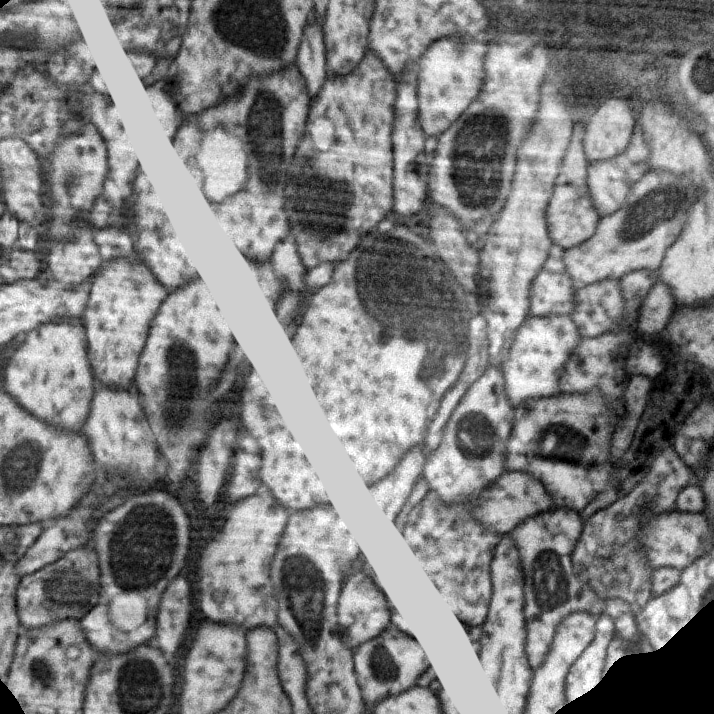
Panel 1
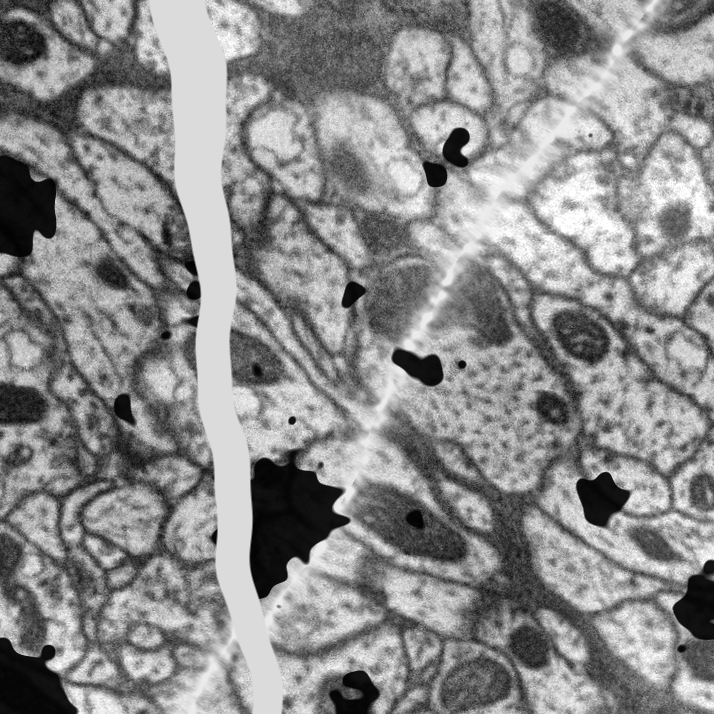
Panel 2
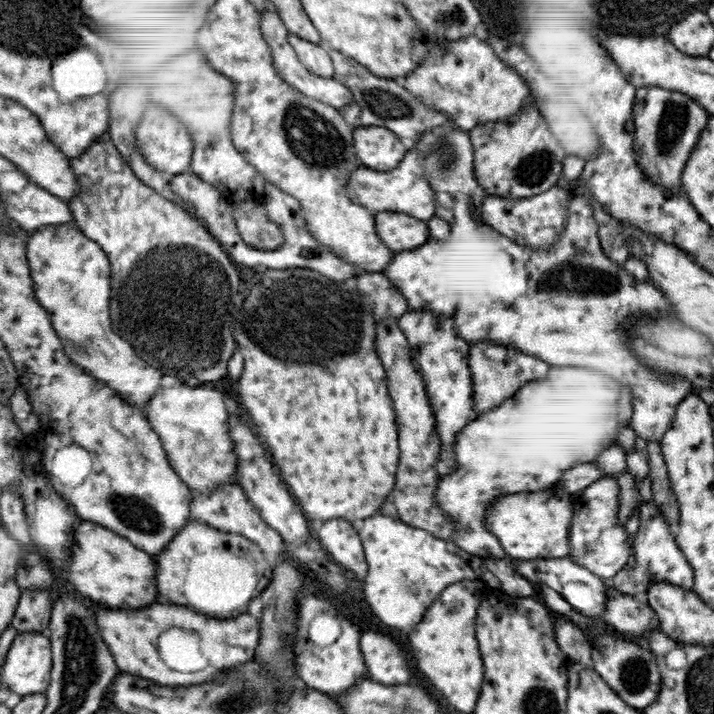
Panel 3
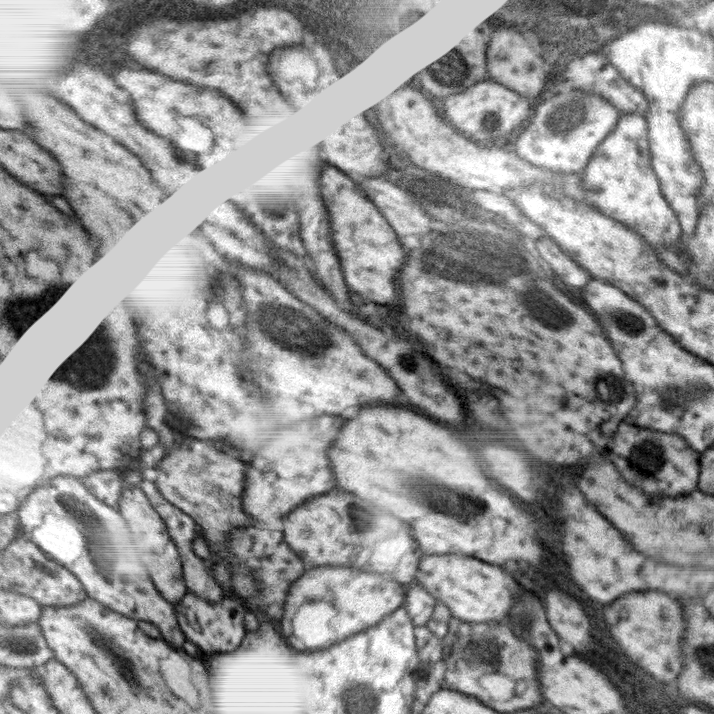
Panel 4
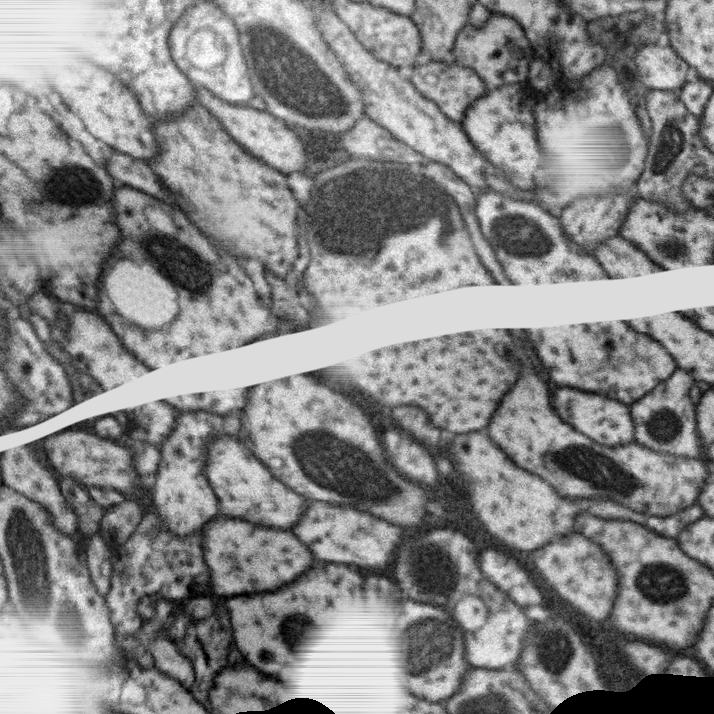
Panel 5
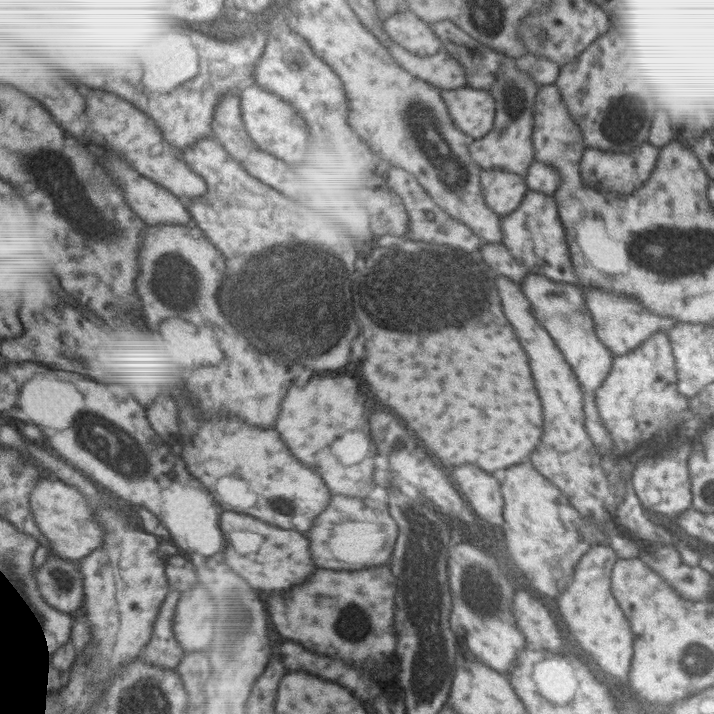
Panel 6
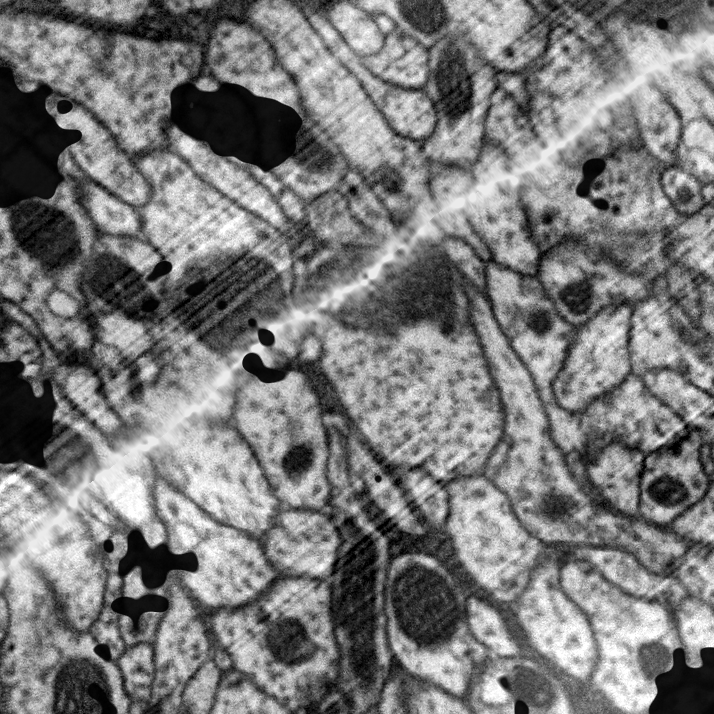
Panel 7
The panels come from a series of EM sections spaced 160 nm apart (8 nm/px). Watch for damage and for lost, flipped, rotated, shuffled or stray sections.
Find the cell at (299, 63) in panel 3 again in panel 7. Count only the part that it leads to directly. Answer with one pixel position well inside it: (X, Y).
(401, 61)

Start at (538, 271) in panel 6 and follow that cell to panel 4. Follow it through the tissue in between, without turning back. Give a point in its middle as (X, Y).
(619, 183)

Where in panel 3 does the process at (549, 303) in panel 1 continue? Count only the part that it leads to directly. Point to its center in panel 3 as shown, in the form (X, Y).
(398, 231)

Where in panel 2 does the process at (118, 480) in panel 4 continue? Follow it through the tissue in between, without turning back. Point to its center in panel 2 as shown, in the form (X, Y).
(40, 517)

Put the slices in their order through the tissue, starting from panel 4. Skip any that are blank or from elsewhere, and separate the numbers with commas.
4, 2, 5, 1, 7, 6, 3

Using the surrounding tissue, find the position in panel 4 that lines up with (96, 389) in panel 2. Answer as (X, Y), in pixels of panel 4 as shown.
(143, 349)

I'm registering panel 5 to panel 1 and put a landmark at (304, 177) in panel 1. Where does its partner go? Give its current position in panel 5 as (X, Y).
(201, 234)

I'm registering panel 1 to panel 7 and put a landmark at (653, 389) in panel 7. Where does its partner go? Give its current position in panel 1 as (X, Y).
(490, 567)

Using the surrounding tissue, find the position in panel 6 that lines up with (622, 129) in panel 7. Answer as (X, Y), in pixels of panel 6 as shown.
(662, 135)

